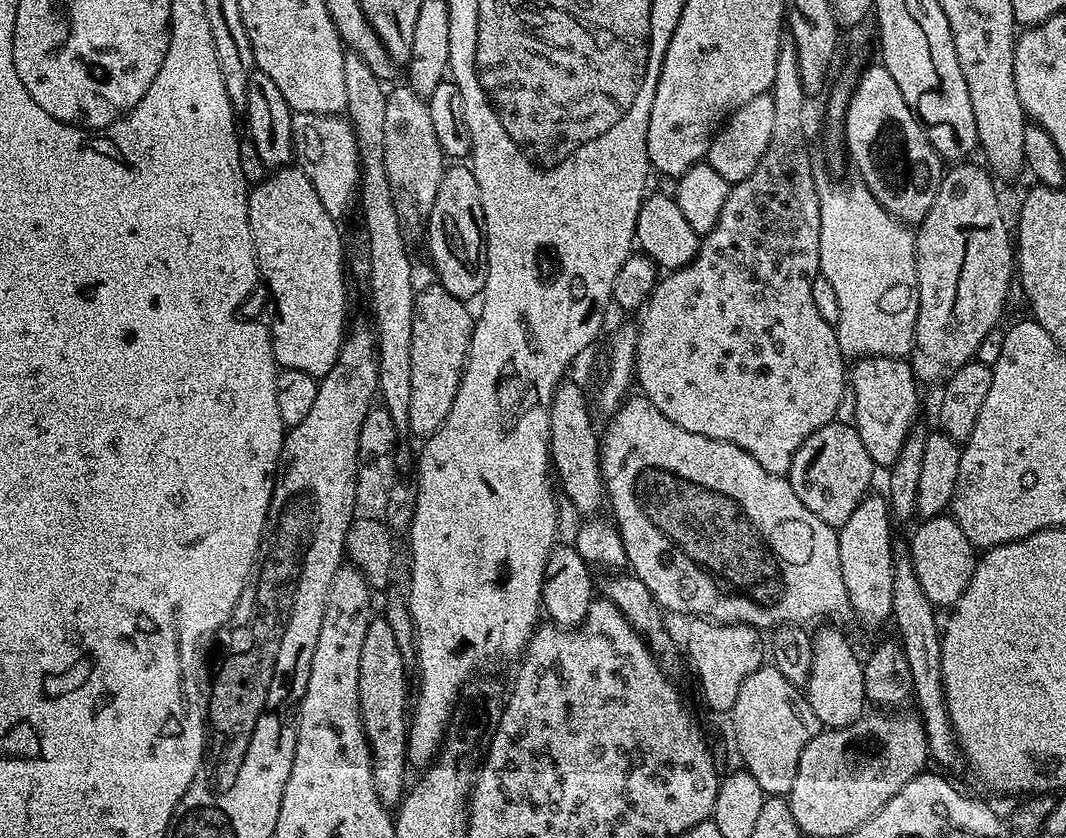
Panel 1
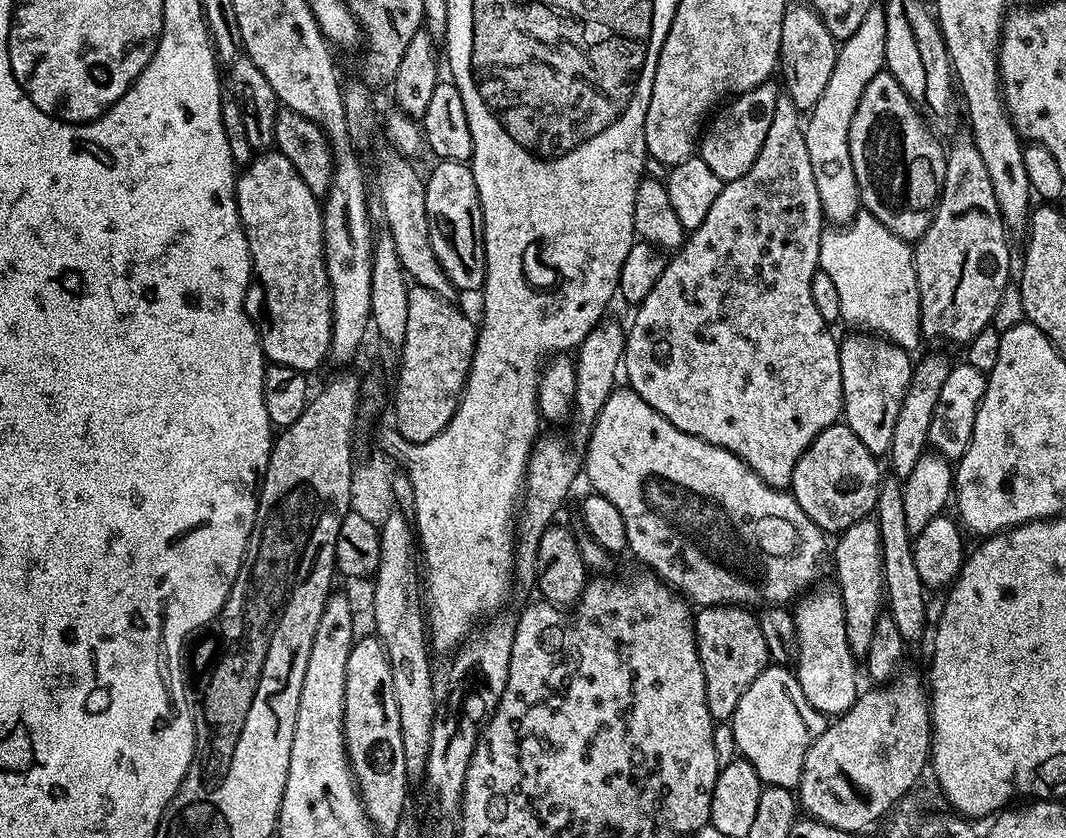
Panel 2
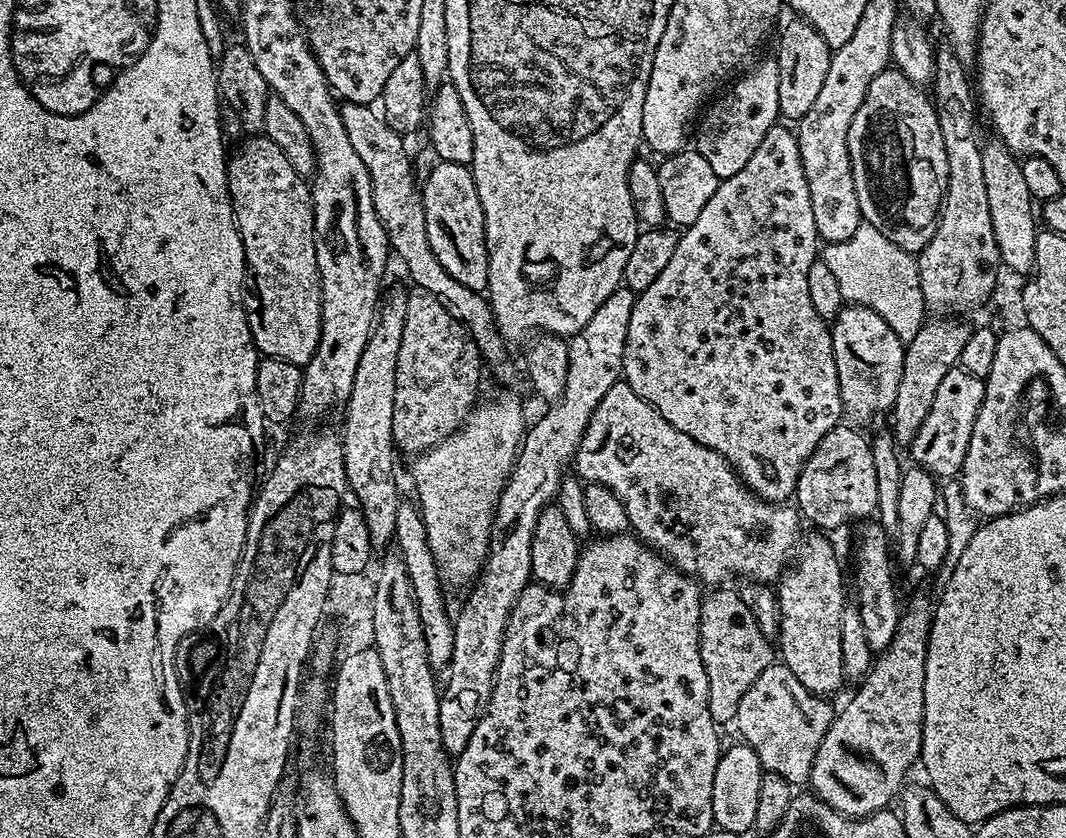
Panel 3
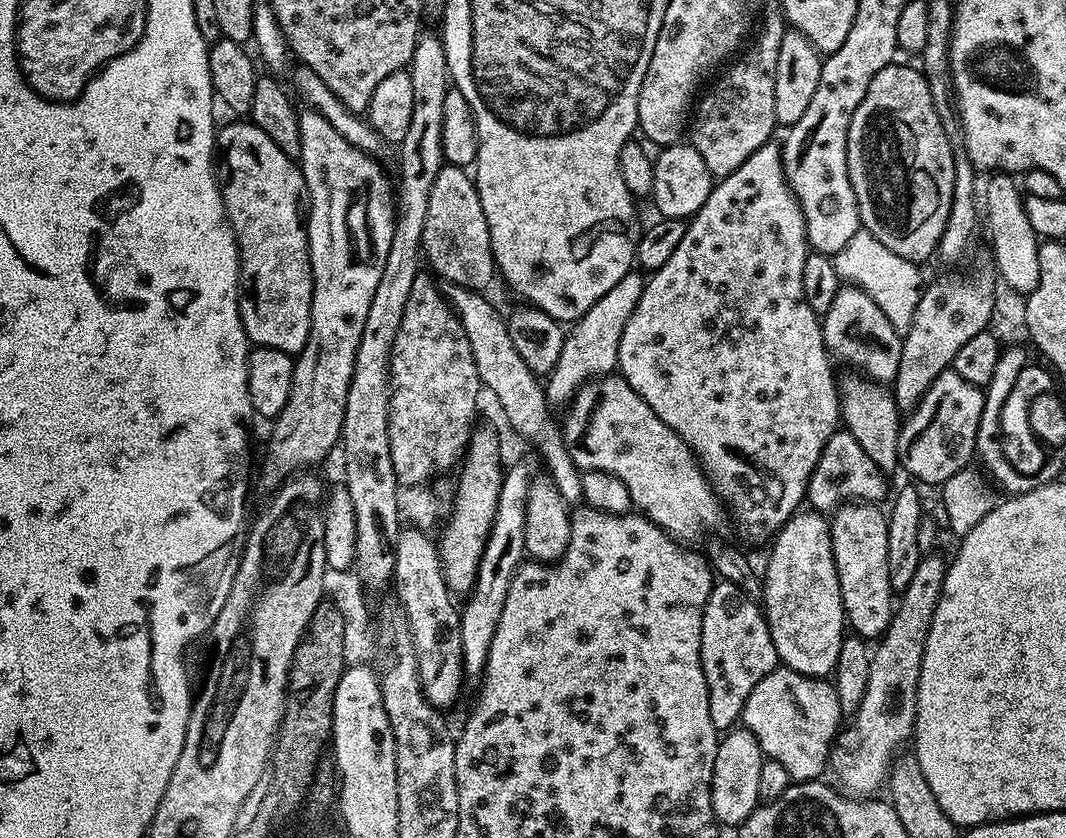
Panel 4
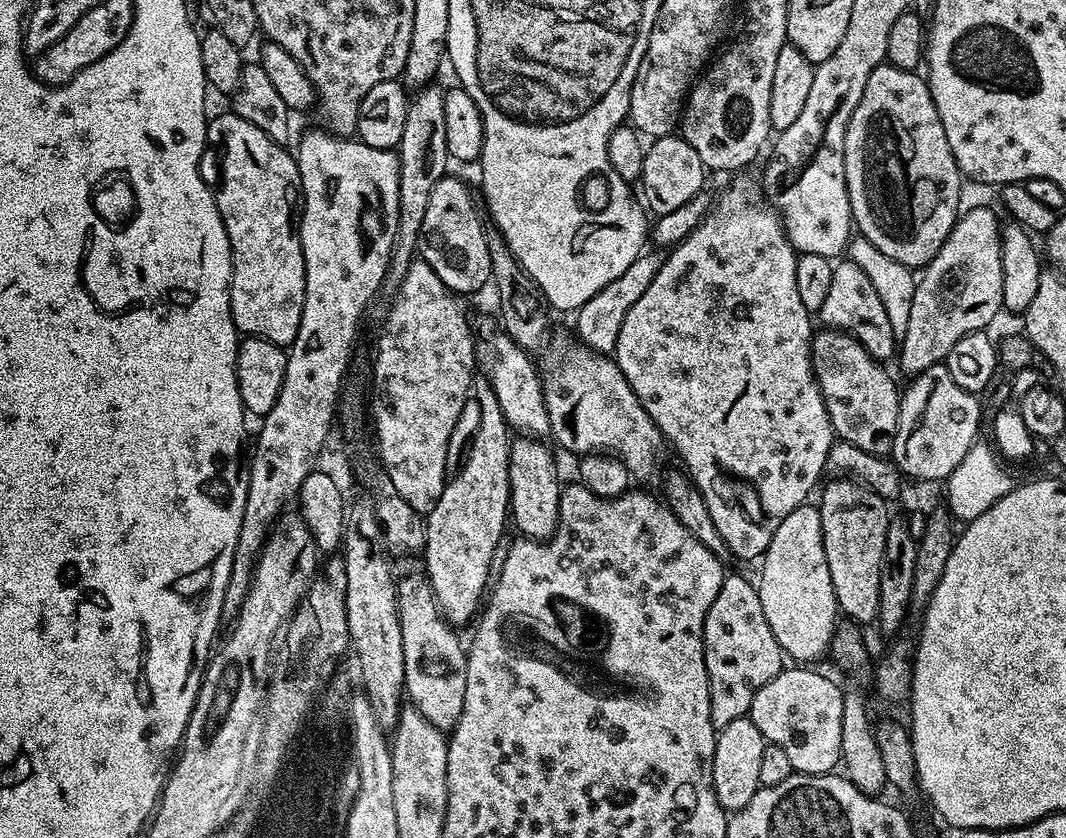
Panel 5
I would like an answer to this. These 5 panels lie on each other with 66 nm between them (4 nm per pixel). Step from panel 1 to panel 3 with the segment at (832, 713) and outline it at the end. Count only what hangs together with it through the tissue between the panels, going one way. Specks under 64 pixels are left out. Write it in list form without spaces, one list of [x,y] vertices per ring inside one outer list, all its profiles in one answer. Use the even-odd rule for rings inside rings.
[[[822,532],[805,535],[798,550],[796,561],[785,569],[777,581],[779,598],[780,628],[778,652],[781,661],[798,678],[798,682],[816,695],[831,696],[846,682],[842,666],[842,618],[846,611],[844,605],[844,578],[835,548]]]

